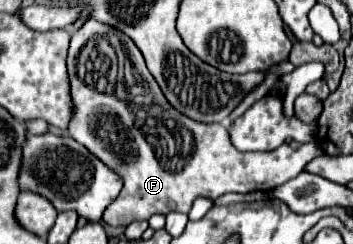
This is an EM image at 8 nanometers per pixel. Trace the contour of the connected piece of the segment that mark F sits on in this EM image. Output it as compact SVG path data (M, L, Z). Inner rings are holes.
M87 20L71 36L69 44L67 68L71 98L75 102L69 134L125 180L121 194L103 214L109 226L127 226L133 220L149 220L153 214L187 214L197 196L217 200L227 192L275 190L301 174L305 164L323 154L315 140L302 144L297 150L285 143L273 152L239 152L233 148L223 124L201 124L173 110L145 64L141 64L141 60L137 64L141 56L137 50L129 36L97 20ZM119 50L127 50L127 56L121 64L121 72L115 72L109 60L119 60ZM125 62L133 66L133 70L127 70L135 72L133 76L125 76ZM99 116L113 116L115 132L101 136Z

